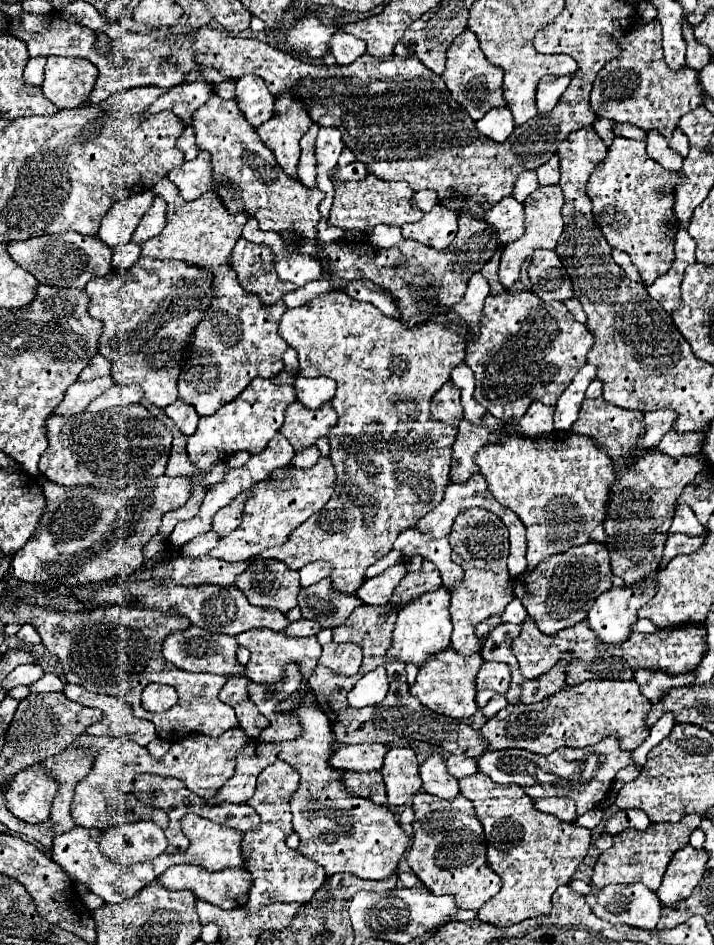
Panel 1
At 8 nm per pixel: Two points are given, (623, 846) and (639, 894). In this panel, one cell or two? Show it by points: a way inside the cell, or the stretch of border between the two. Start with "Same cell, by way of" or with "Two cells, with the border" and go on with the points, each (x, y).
Two cells, with the border (592, 882), (595, 888), (607, 887), (611, 884), (642, 882), (648, 889), (656, 892)

